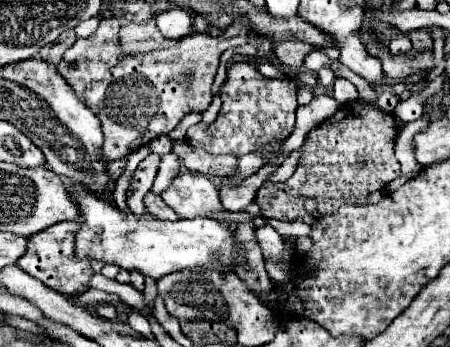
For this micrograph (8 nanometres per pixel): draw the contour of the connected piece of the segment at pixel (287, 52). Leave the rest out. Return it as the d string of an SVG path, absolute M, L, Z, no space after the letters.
M278 42L278 48L276 48L276 60L282 64L284 70L288 72L294 72L296 68L302 68L304 64L304 56L314 50L314 46L310 44L304 44L304 42Z

